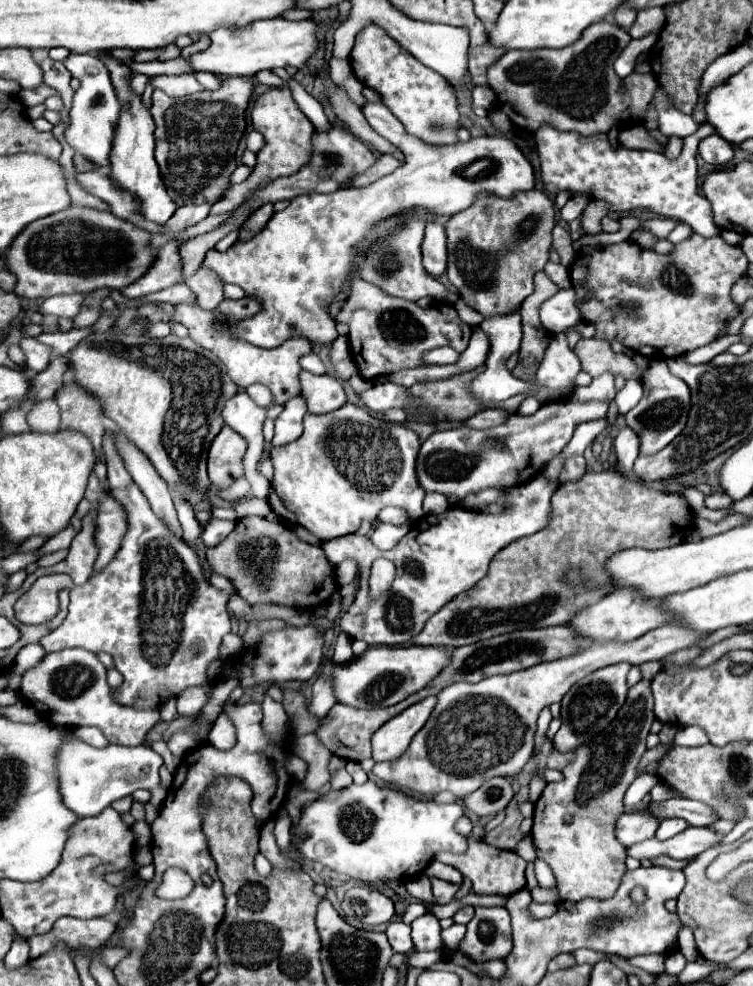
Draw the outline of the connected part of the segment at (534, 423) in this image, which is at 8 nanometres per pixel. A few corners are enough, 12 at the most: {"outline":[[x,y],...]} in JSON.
{"outline":[[609,402],[543,404],[487,430],[433,432],[417,456],[427,494],[459,506],[525,484]]}

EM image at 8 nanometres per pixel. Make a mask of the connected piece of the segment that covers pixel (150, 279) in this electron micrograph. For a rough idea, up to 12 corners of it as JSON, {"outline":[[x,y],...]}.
{"outline":[[177,242],[159,250],[151,268],[121,290],[141,298],[181,282]]}

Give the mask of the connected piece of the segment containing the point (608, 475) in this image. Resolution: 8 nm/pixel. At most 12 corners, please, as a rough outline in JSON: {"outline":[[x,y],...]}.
{"outline":[[619,472],[557,488],[415,646],[567,624],[613,590],[561,584],[693,528],[683,496]]}

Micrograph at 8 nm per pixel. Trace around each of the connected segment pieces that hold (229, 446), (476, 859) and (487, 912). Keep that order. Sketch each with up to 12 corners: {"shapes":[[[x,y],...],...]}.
{"shapes":[[[229,426],[209,448],[209,480],[229,488],[243,476],[247,442]],[[469,842],[435,860],[471,878],[481,896],[525,888],[527,862],[515,852]],[[477,906],[461,940],[475,962],[503,960],[511,948],[509,912]]]}

